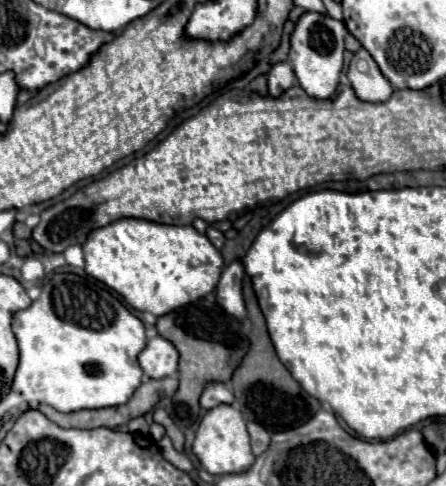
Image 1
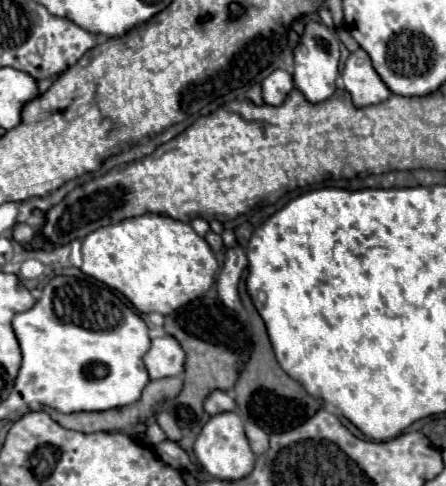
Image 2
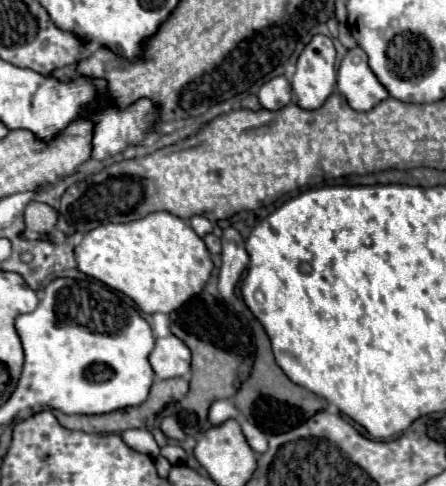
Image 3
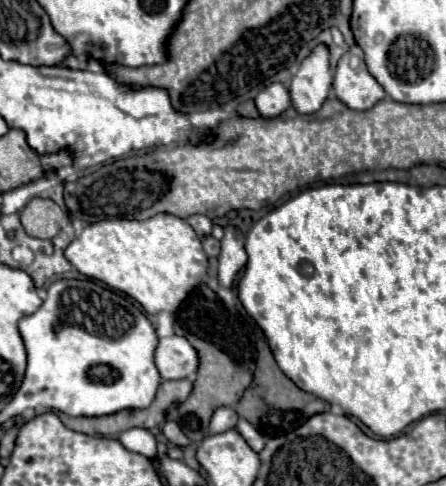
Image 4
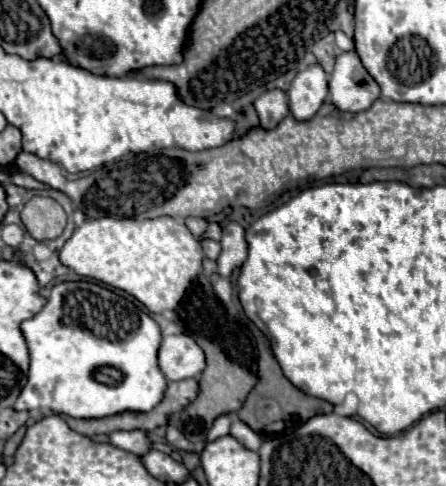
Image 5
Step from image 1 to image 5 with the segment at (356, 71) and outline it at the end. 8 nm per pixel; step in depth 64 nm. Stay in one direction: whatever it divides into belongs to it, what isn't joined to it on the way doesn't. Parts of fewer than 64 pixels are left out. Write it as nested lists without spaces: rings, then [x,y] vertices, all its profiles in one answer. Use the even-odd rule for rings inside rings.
[[[356,50],[338,56],[334,72],[330,74],[330,98],[340,110],[362,112],[380,98],[380,86],[362,66]]]

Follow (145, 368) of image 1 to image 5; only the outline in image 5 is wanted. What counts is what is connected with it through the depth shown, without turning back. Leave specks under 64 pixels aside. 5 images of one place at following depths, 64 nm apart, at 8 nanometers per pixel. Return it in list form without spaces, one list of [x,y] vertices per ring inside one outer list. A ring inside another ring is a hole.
[[[186,334],[166,336],[158,350],[158,364],[168,380],[198,378],[204,370],[204,352]]]

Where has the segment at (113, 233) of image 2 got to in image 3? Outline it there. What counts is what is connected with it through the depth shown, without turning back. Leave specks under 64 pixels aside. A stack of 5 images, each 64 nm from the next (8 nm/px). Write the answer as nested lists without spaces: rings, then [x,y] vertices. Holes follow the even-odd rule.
[[[154,212],[140,220],[98,226],[84,234],[84,240],[74,252],[80,272],[124,292],[144,314],[174,312],[204,290],[214,270],[204,240],[186,220],[170,212]]]

